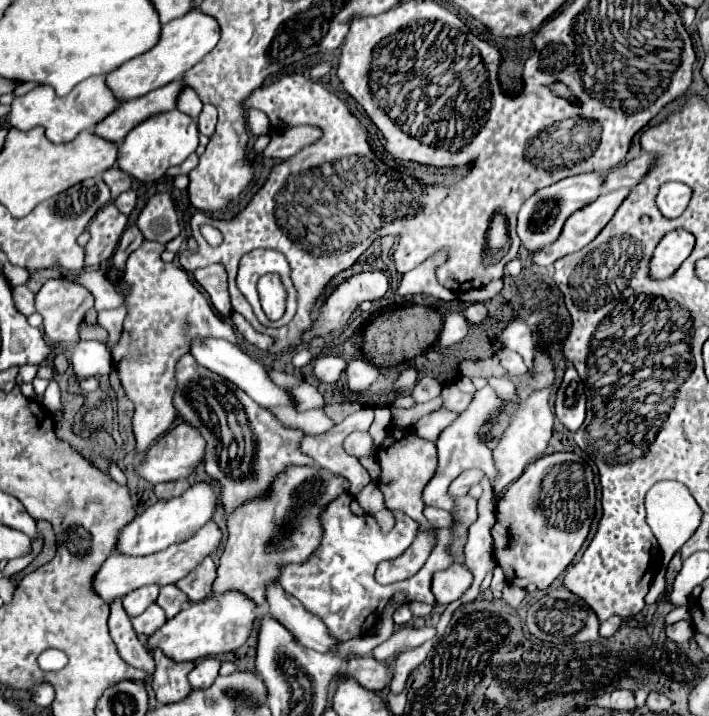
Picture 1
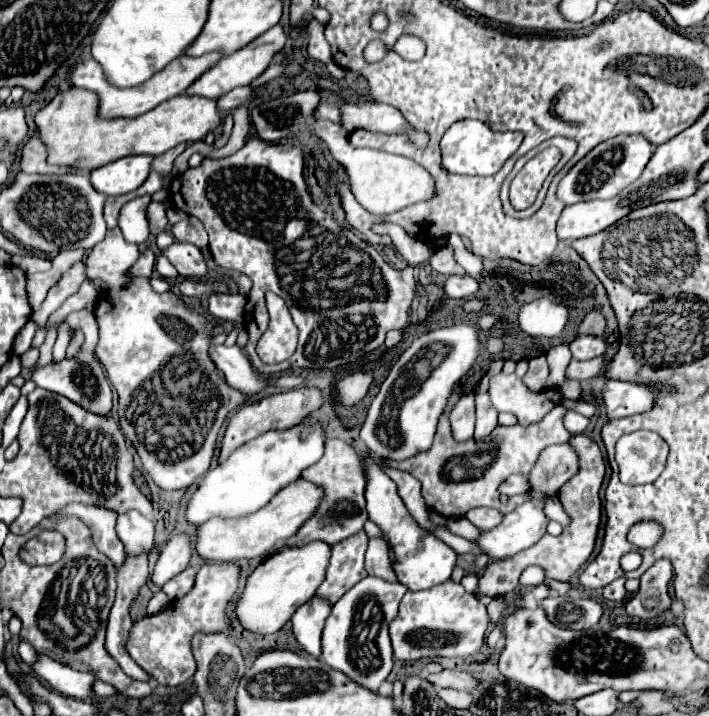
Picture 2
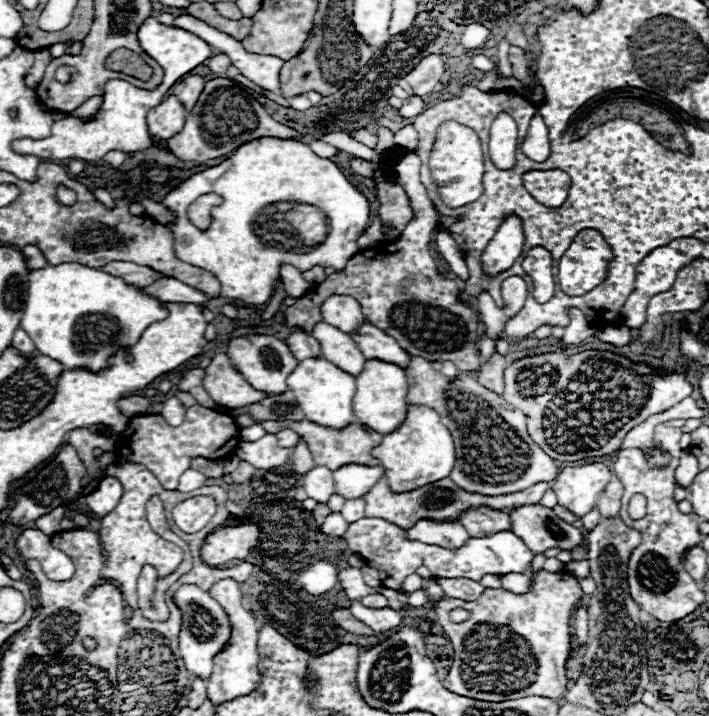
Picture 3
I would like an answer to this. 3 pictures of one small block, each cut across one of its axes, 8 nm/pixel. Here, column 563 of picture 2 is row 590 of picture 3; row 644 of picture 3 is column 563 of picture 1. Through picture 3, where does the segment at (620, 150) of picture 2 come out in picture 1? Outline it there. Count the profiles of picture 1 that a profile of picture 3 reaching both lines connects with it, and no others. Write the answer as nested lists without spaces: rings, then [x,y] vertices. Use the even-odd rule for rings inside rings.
[[[578,174],[578,176],[570,176],[564,178],[552,186],[540,188],[536,190],[528,202],[522,204],[520,212],[518,212],[518,236],[522,240],[522,244],[528,248],[528,252],[534,252],[536,248],[550,244],[550,240],[556,240],[562,232],[562,226],[566,222],[566,218],[584,208],[586,204],[594,202],[600,196],[600,180],[604,174]]]

